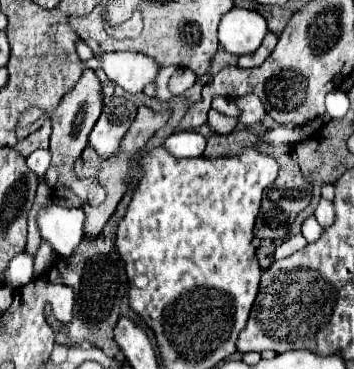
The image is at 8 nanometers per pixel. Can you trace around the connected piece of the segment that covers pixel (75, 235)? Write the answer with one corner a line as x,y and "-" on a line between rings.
49,201
37,213
37,227
41,237
61,257
69,257
69,253
73,253
73,249
81,243
83,221
85,213
81,209
67,209
55,205
53,201

